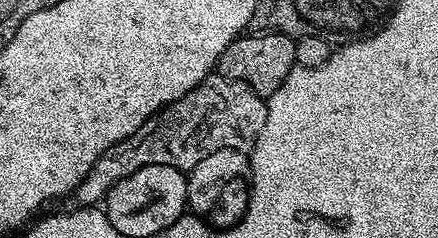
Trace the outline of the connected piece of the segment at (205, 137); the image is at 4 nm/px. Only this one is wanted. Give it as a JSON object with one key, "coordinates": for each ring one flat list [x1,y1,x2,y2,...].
{"coordinates":[[212,73,200,81,192,91,185,93,185,97,173,101,168,107,163,107,152,119,145,121,145,125,141,125,137,133,105,149,105,153,101,153,101,157,93,161,93,169,85,173,81,185,75,188,73,199,76,200,74,202,80,207,90,207,106,200,109,189,113,189,117,181,129,177,129,173,137,173,137,169,145,165,169,165,186,173,192,171,201,161,205,161,209,153,217,153,226,147,244,153,250,152,255,145,255,138,261,133,261,125,265,125,266,112,267,105,264,96,253,93,253,89,249,89,243,83,236,83,234,79,227,79,221,74]]}

